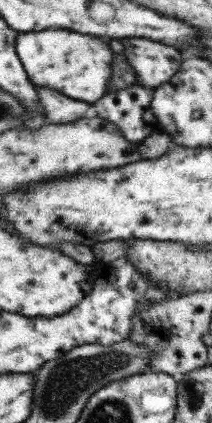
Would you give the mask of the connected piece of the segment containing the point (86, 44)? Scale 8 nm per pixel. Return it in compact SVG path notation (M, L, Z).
M70 30L26 32L16 36L16 54L33 86L44 86L90 105L106 92L112 52L98 38Z

